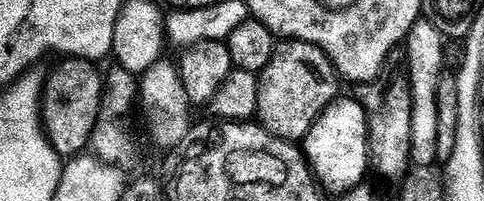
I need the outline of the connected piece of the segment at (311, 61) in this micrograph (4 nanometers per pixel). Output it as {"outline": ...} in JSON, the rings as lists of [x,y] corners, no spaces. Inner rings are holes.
{"outline":[[[288,40],[281,43],[272,55],[272,61],[258,76],[260,89],[258,90],[256,116],[259,123],[274,135],[293,142],[303,141],[317,118],[328,109],[326,105],[320,104],[320,96],[324,96],[324,88],[320,88],[322,49],[316,52],[318,46],[312,45],[311,48],[304,48],[305,44],[306,42],[301,40]],[[300,64],[308,68],[308,76],[316,76],[316,84],[304,84],[304,80],[296,80],[296,68],[300,68]],[[300,100],[304,100],[304,104],[300,104]],[[308,100],[312,100],[312,104],[308,104]]]}

